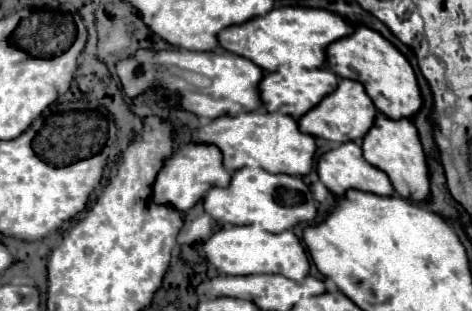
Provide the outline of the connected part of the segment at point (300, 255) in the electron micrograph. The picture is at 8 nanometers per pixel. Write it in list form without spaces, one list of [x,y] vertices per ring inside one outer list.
[[[257,225],[223,227],[201,245],[201,255],[217,267],[223,275],[253,275],[253,273],[279,273],[295,281],[303,281],[309,273],[307,253],[293,231],[269,233]]]

